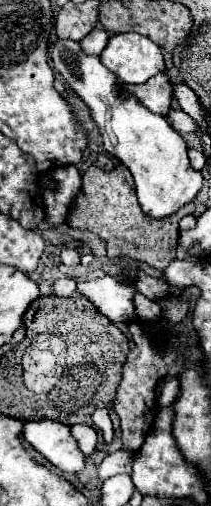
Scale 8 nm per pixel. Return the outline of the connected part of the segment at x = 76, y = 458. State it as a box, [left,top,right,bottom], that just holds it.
[23,419,85,475]

